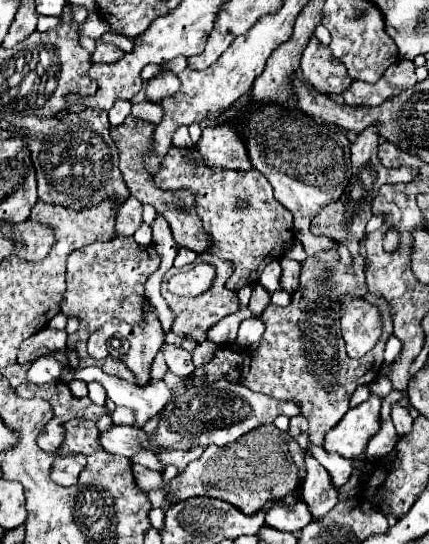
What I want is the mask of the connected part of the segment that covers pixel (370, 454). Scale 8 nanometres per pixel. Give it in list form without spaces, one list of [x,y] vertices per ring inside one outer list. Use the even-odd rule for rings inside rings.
[[[392,391],[382,399],[381,406],[381,428],[378,433],[369,441],[365,453],[366,459],[374,463],[390,453],[398,440],[396,429],[392,423],[390,405],[401,399],[402,391]]]

